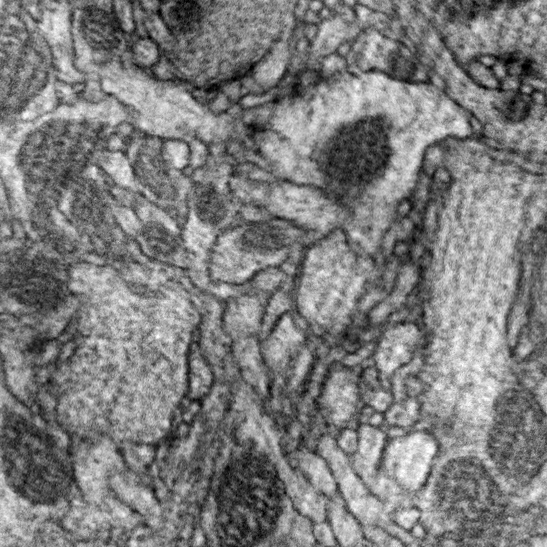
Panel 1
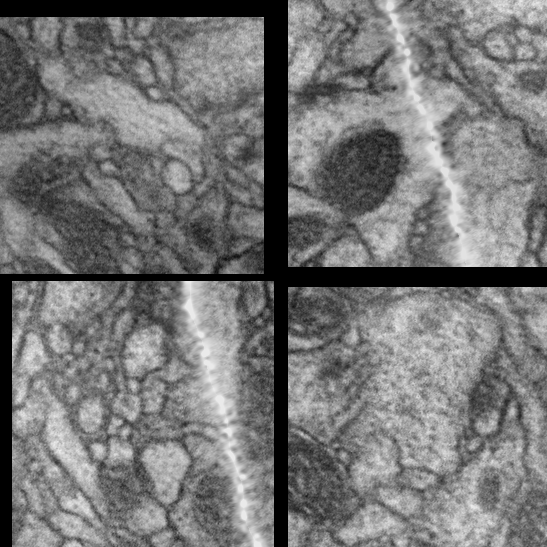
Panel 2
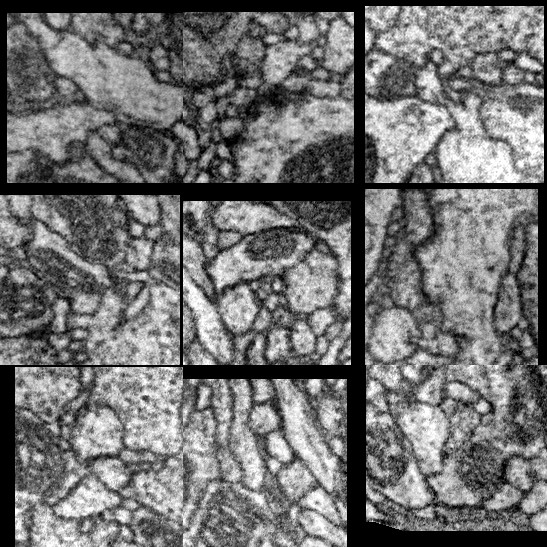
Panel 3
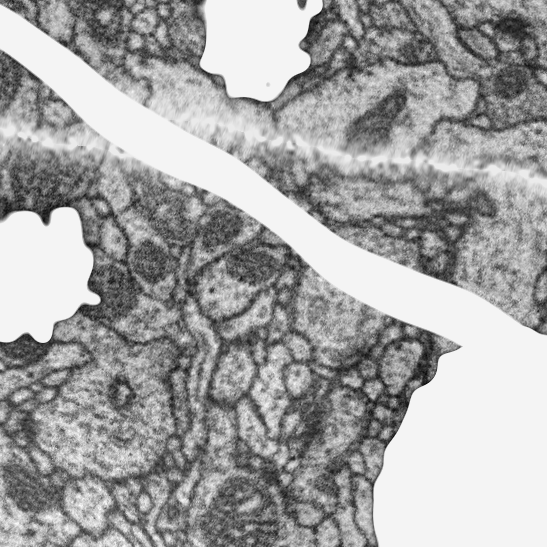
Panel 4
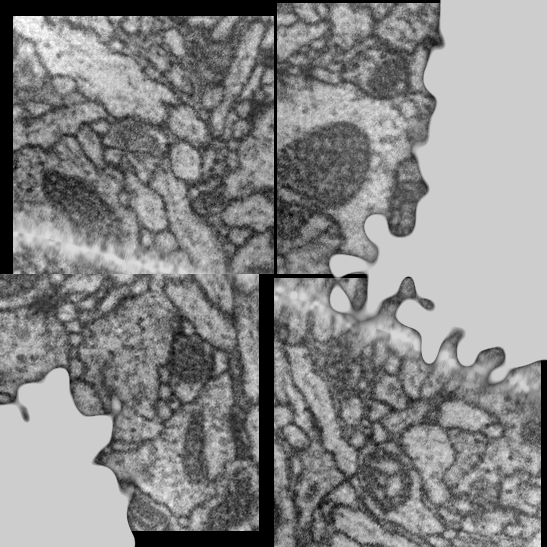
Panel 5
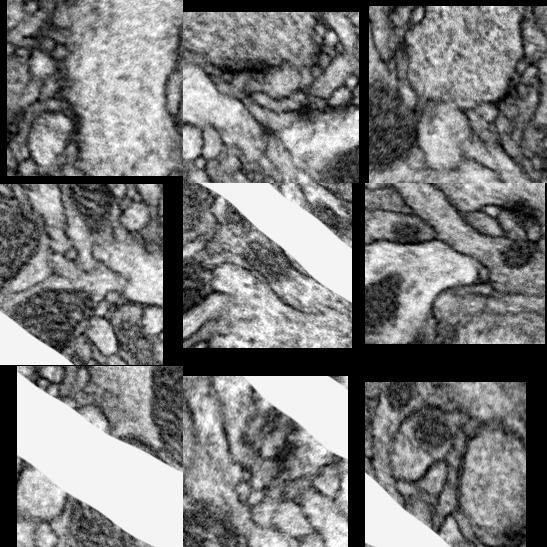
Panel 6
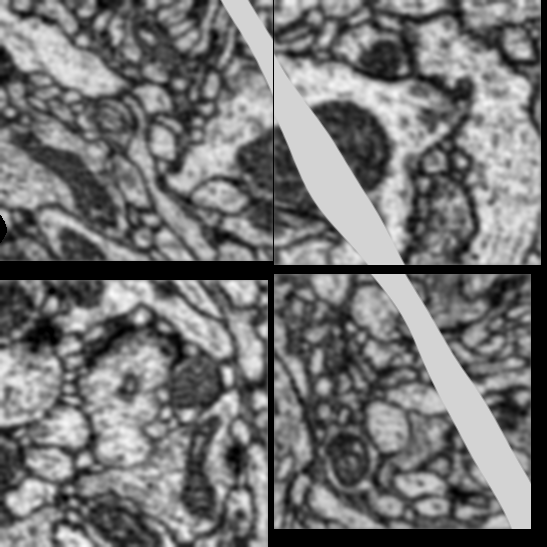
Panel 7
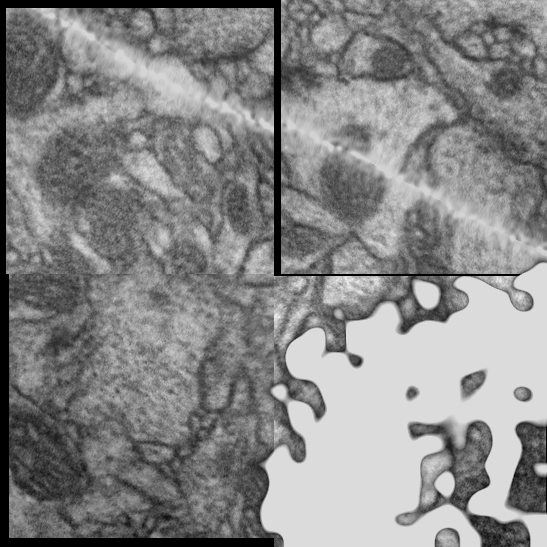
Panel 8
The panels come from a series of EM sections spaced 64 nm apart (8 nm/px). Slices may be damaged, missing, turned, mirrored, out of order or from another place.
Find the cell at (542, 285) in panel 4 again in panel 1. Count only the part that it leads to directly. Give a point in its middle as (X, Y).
(518, 316)

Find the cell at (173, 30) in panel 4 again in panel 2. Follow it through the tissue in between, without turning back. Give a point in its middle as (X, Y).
(217, 70)

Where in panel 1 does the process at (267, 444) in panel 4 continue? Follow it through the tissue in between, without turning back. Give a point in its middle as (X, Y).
(247, 353)

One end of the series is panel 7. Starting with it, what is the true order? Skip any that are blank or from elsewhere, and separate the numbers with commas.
7, 5, 3, 2, 8, 1, 6, 4

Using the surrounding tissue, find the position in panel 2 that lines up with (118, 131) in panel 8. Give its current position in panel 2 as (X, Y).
(90, 157)

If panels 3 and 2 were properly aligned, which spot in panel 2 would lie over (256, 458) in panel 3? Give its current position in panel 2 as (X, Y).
(16, 462)

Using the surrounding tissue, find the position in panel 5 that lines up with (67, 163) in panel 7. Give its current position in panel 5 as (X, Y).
(78, 192)

